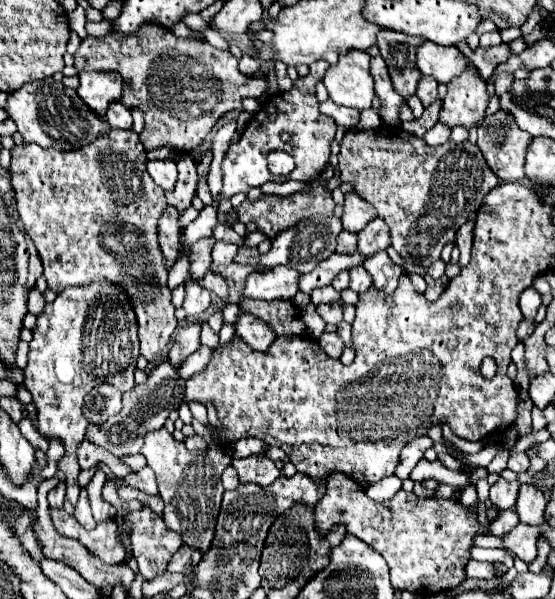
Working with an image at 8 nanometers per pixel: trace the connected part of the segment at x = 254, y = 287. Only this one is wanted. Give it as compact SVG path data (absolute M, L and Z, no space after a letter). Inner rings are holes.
M278 266L264 274L250 274L242 300L290 300L298 292L296 276L300 274L288 266Z

